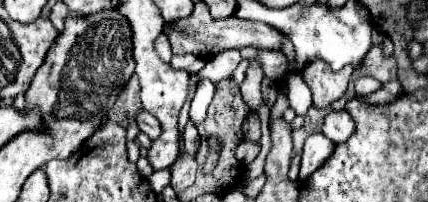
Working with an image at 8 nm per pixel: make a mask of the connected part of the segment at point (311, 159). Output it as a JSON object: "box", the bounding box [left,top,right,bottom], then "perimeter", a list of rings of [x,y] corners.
{"box":[299,134,335,180],"perimeter":[[[313,134],[311,138],[307,138],[305,146],[303,146],[299,180],[305,180],[307,176],[311,176],[311,172],[315,172],[315,168],[319,168],[319,164],[323,164],[323,160],[327,160],[327,156],[331,156],[333,146],[335,144],[331,144],[331,140],[327,140],[323,134]]]}

